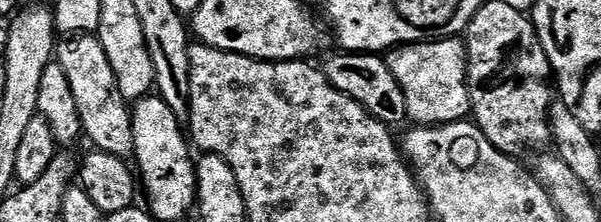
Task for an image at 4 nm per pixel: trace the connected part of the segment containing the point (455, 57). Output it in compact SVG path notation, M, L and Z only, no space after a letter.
M446 37L444 39L430 39L428 43L406 43L402 46L392 48L388 52L387 62L391 73L395 77L395 81L399 81L399 89L403 89L403 97L407 101L407 116L414 124L422 127L441 127L444 123L462 122L470 114L471 96L469 93L469 78L467 77L467 69L469 68L469 58L465 52L465 41L461 37Z

